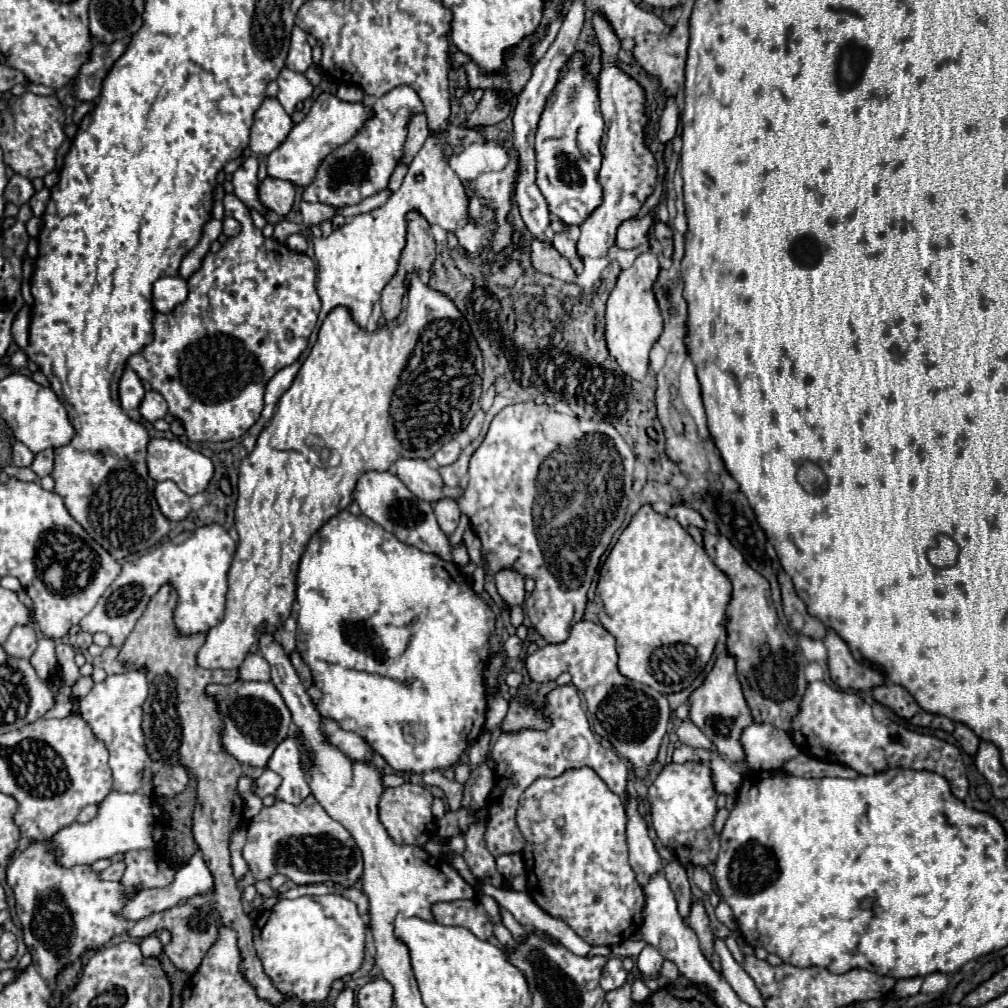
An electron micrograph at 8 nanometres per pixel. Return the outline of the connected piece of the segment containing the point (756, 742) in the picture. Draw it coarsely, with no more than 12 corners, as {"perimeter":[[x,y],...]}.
{"perimeter":[[750,724],[740,742],[748,770],[780,770],[800,754],[792,736],[772,724]]}

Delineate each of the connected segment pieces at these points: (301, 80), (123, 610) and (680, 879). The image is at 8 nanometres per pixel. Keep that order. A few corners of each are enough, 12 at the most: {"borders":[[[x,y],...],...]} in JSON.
{"borders":[[[284,68],[278,100],[288,114],[310,98],[314,86],[304,74]],[[202,526],[126,558],[80,620],[122,646],[158,588],[180,634],[224,618],[236,544]],[[680,862],[664,866],[682,918],[690,914],[690,880]]]}

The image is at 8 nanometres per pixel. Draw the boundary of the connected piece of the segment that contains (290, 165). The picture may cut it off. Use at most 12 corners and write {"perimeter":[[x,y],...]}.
{"perimeter":[[322,92],[268,154],[268,176],[308,186],[376,112]]}

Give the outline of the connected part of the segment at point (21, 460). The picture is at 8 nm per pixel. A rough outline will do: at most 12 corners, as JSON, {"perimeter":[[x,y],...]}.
{"perimeter":[[22,442],[12,444],[12,464],[30,466],[34,454]]}

